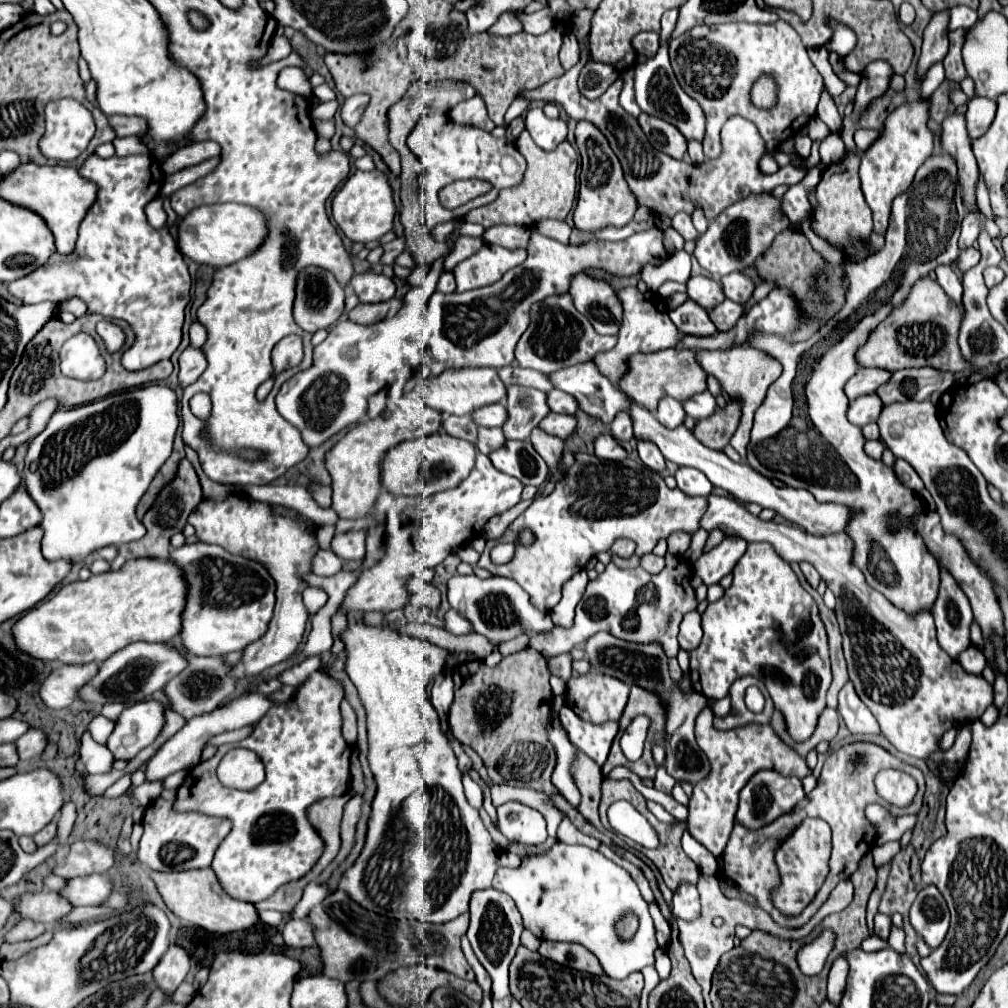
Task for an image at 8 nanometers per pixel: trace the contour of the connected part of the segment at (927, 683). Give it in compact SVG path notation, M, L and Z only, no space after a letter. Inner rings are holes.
M709 495L709 507L701 519L701 527L705 531L721 529L727 537L735 535L735 537L741 537L745 541L767 541L775 547L775 551L787 563L807 561L819 571L821 579L835 593L835 599L837 599L835 615L837 615L841 635L843 635L843 651L845 651L845 659L847 659L849 679L853 681L859 699L875 715L877 723L881 725L883 735L891 741L891 745L897 751L901 751L909 757L927 759L929 753L941 751L937 743L939 743L939 737L947 729L961 729L969 721L979 719L983 715L983 711L993 703L993 687L981 675L967 673L955 659L951 659L939 647L933 615L929 611L923 611L921 615L909 617L907 613L903 613L901 609L891 605L879 591L875 591L867 585L859 567L855 567L855 563L851 563L853 543L851 543L851 537L847 533L817 537L817 535L805 533L793 525L781 525L775 521L761 521L759 517L745 511L741 507L741 503L737 503L735 499L717 497L717 495Z

